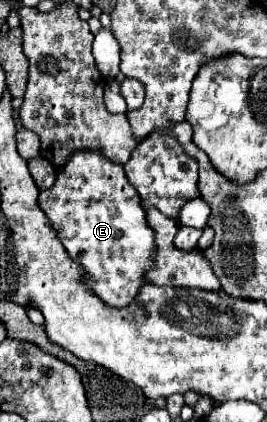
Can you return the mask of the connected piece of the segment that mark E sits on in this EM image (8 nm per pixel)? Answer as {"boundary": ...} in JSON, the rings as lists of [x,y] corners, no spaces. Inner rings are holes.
{"boundary":[[[81,148],[77,152],[71,152],[67,162],[63,166],[55,166],[55,170],[55,184],[47,190],[41,190],[39,194],[41,210],[47,214],[51,226],[57,230],[61,244],[65,246],[71,260],[81,266],[81,280],[85,282],[85,286],[111,308],[129,306],[147,284],[145,276],[149,270],[155,268],[157,254],[155,232],[147,222],[141,196],[137,196],[137,190],[129,184],[123,164],[109,160],[101,150]]]}

